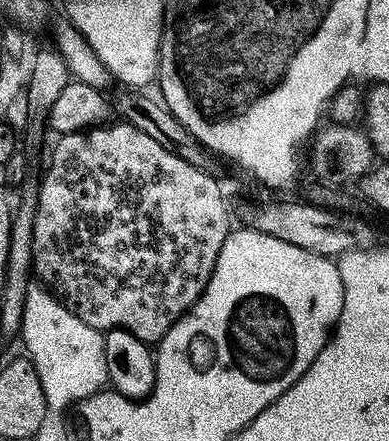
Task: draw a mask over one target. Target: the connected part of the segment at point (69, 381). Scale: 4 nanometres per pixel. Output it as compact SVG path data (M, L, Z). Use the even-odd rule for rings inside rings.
M30 288L19 337L25 340L24 352L39 371L43 395L47 395L50 409L68 414L72 405L73 408L80 406L82 401L109 385L105 334L87 327L83 319L71 313L48 289Z

